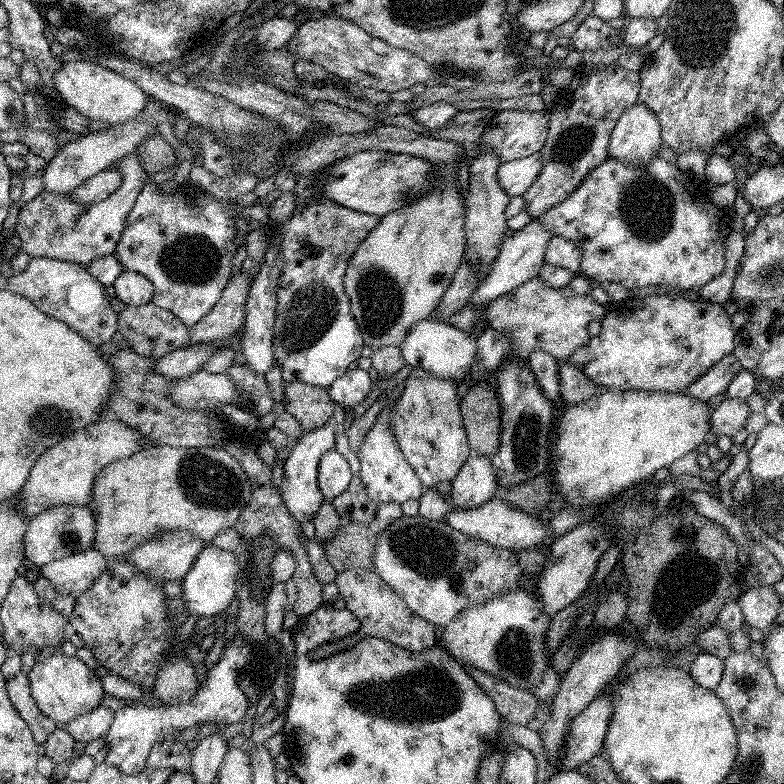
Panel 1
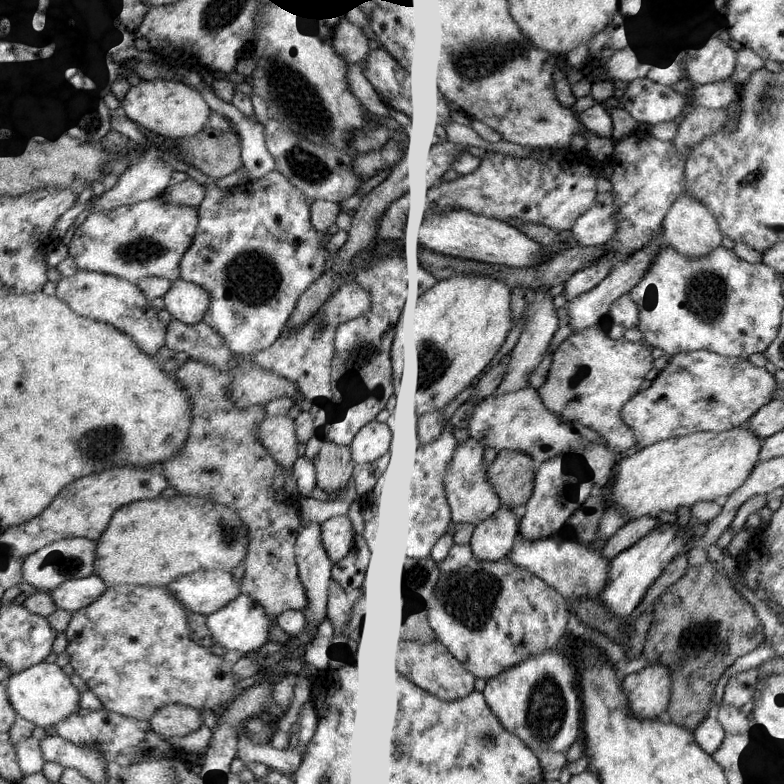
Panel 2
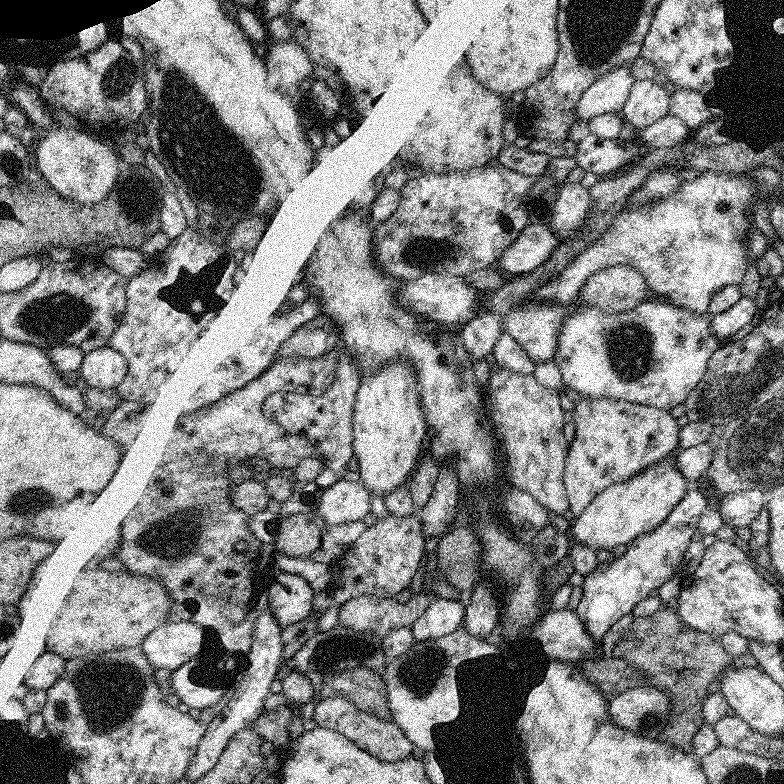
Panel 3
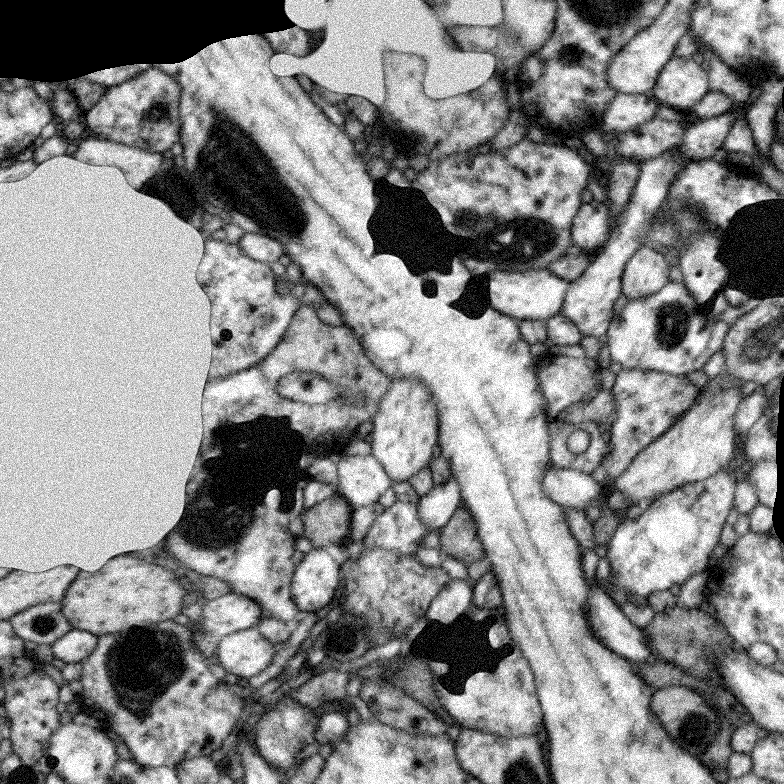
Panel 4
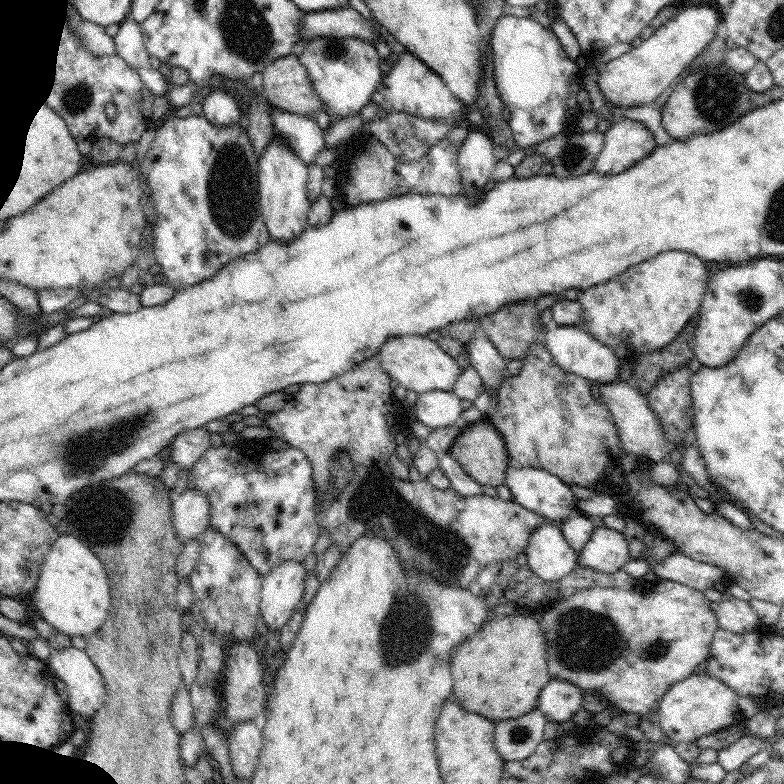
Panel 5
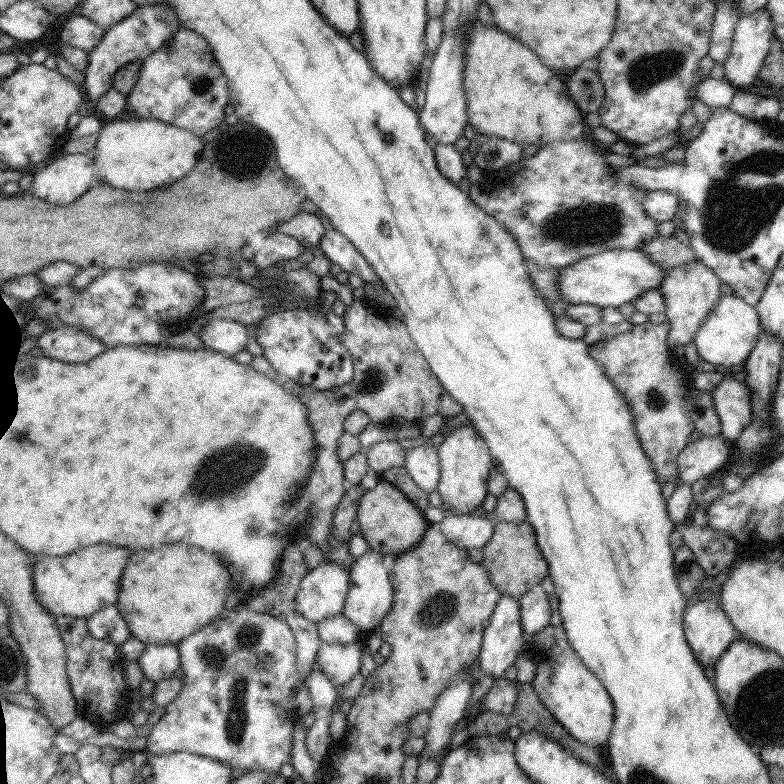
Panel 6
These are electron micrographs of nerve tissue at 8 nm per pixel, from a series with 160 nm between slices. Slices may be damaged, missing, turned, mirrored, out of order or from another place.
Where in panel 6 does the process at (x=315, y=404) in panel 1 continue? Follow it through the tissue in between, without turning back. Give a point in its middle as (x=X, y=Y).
(x=390, y=520)

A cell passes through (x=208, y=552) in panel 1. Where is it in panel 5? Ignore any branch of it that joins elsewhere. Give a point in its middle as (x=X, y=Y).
(x=605, y=550)

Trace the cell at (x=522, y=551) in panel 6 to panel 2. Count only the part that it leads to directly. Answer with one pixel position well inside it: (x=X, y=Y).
(x=512, y=474)

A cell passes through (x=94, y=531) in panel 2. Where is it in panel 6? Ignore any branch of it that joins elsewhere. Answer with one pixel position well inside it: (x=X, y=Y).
(x=76, y=586)

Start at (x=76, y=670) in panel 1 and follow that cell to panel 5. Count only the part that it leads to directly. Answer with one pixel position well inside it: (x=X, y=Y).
(x=699, y=702)

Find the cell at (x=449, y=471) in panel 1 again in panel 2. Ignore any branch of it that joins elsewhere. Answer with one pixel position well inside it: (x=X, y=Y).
(x=470, y=498)

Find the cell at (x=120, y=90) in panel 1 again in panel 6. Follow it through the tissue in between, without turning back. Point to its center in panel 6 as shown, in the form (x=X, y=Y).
(x=137, y=155)

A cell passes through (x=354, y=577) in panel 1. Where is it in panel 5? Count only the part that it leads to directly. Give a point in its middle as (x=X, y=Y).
(x=671, y=399)

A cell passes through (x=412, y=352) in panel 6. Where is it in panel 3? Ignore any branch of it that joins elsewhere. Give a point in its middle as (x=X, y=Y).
(x=181, y=532)

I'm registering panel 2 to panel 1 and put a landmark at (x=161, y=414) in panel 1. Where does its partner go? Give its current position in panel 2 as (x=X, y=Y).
(x=195, y=453)

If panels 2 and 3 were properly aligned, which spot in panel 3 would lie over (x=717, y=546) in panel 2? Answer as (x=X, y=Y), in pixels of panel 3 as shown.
(x=657, y=592)

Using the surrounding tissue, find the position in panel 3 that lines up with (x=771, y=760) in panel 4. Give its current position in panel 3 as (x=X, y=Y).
(x=744, y=738)

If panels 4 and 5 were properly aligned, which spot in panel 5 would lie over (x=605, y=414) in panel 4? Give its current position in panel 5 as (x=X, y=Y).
(x=408, y=137)

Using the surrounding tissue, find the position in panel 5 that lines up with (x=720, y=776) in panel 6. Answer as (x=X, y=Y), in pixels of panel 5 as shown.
(x=773, y=148)

